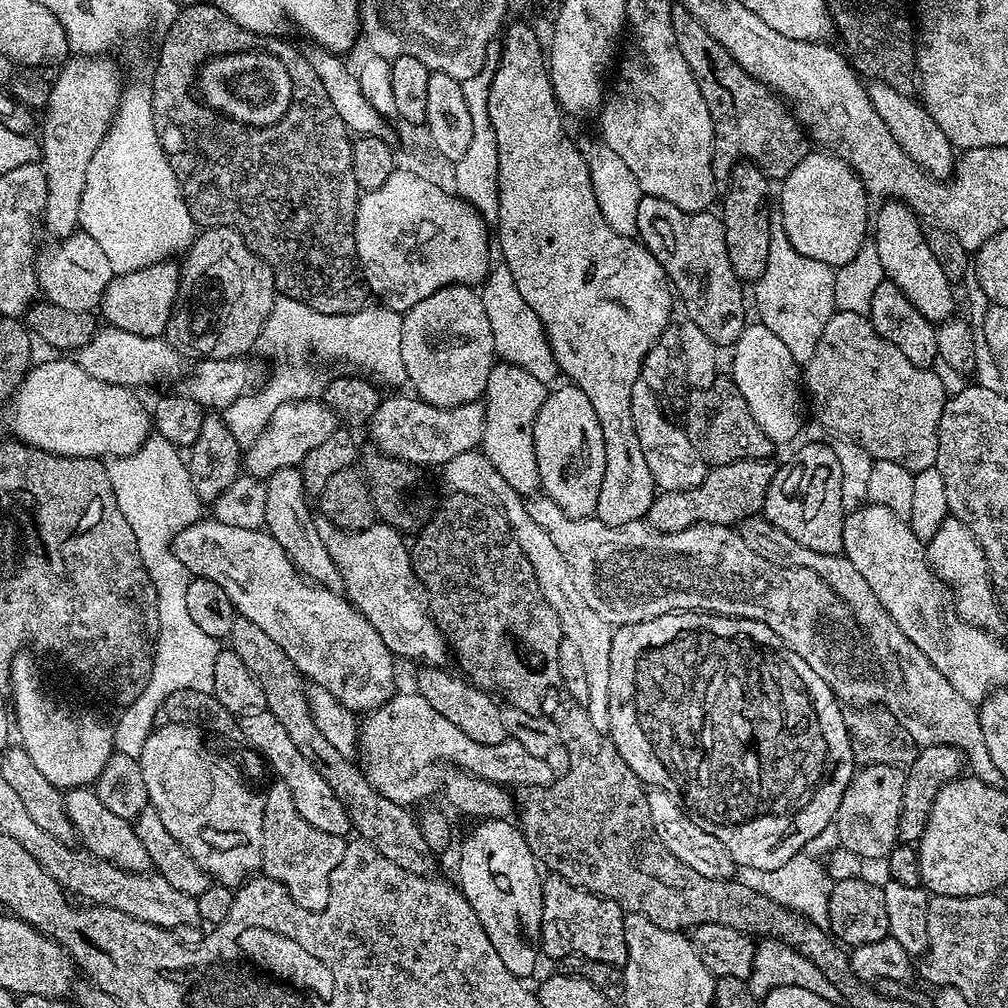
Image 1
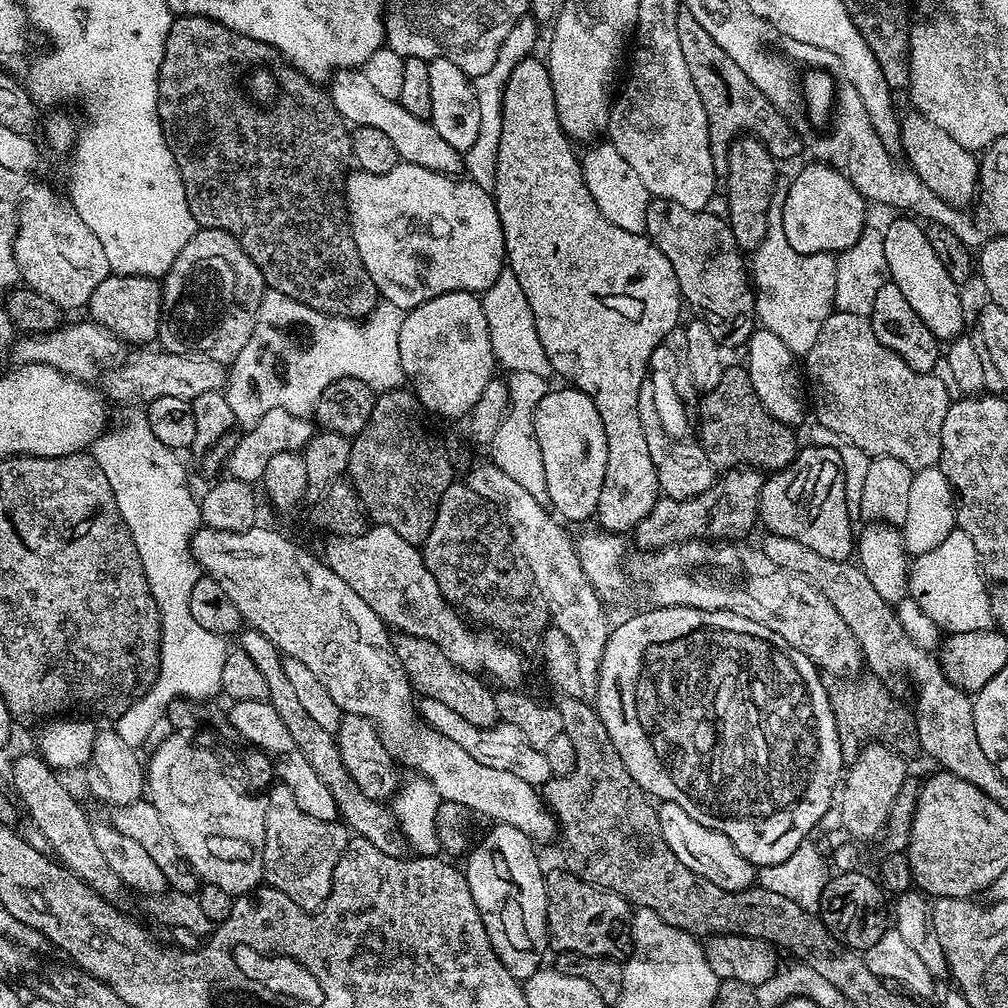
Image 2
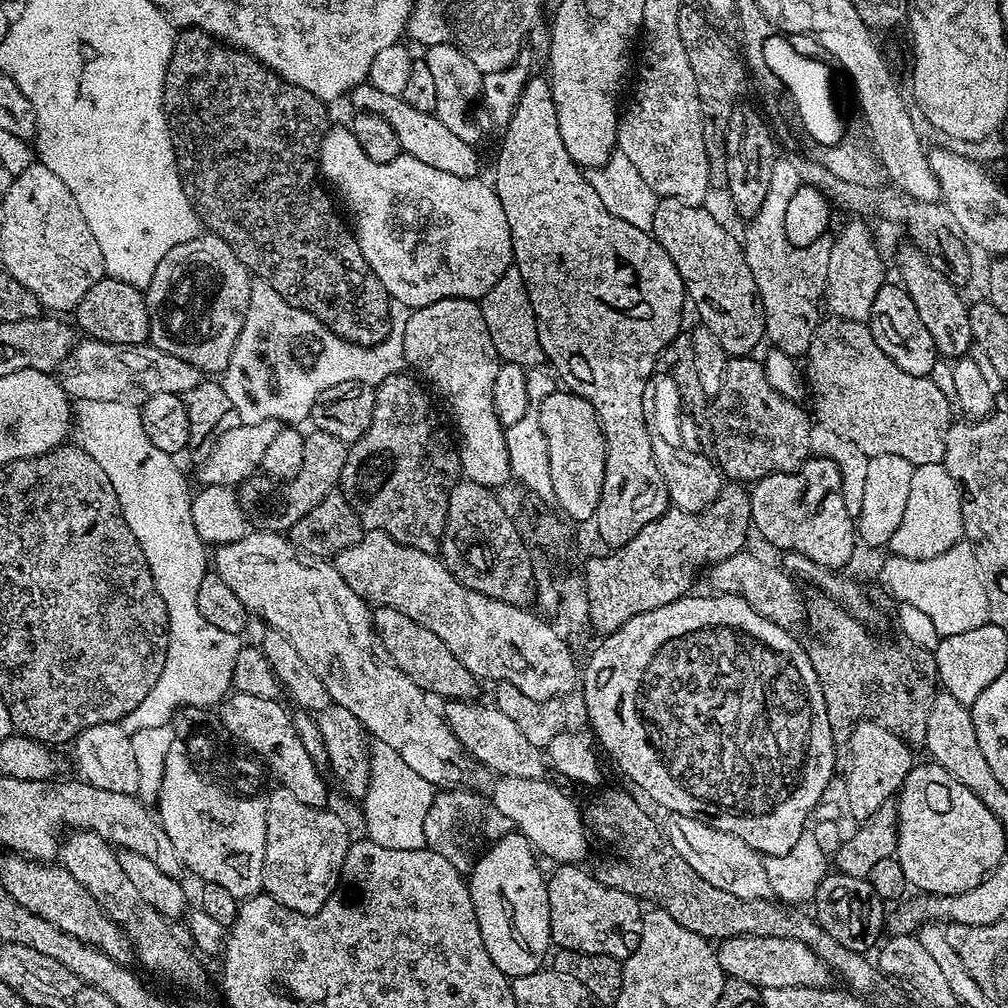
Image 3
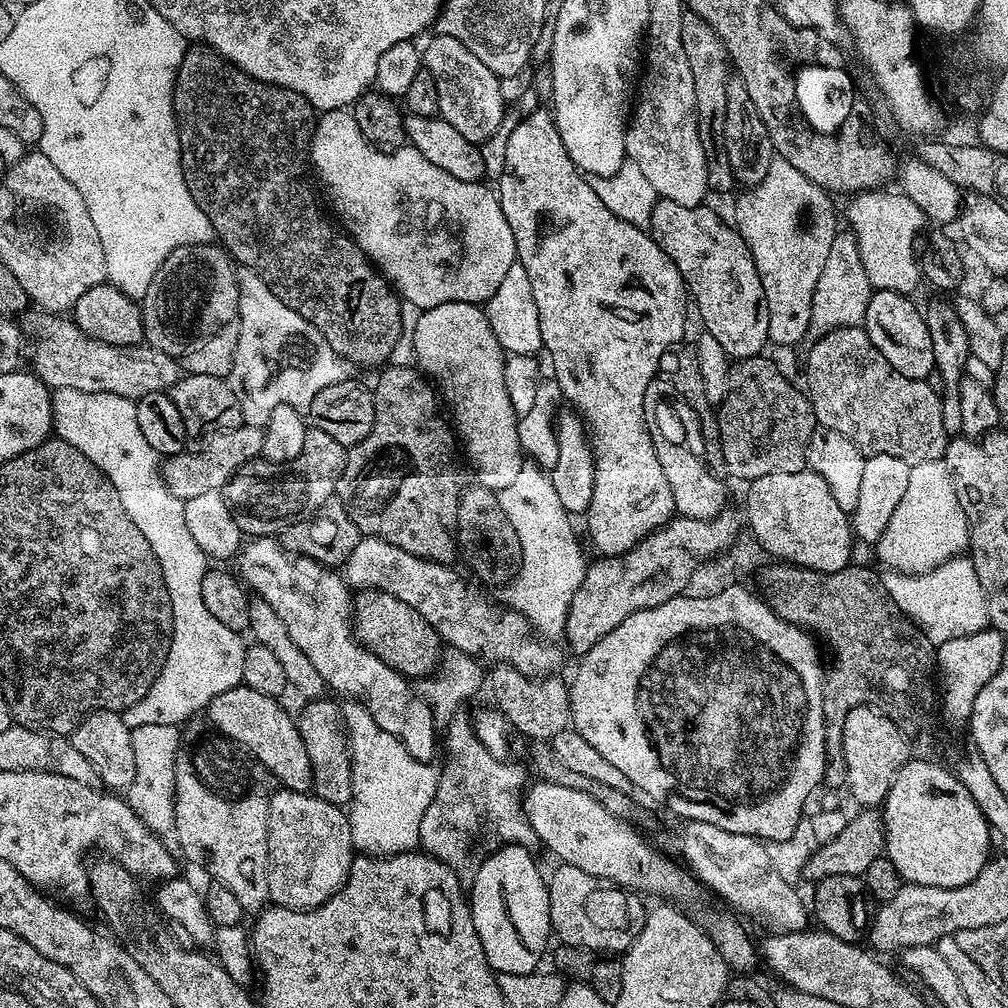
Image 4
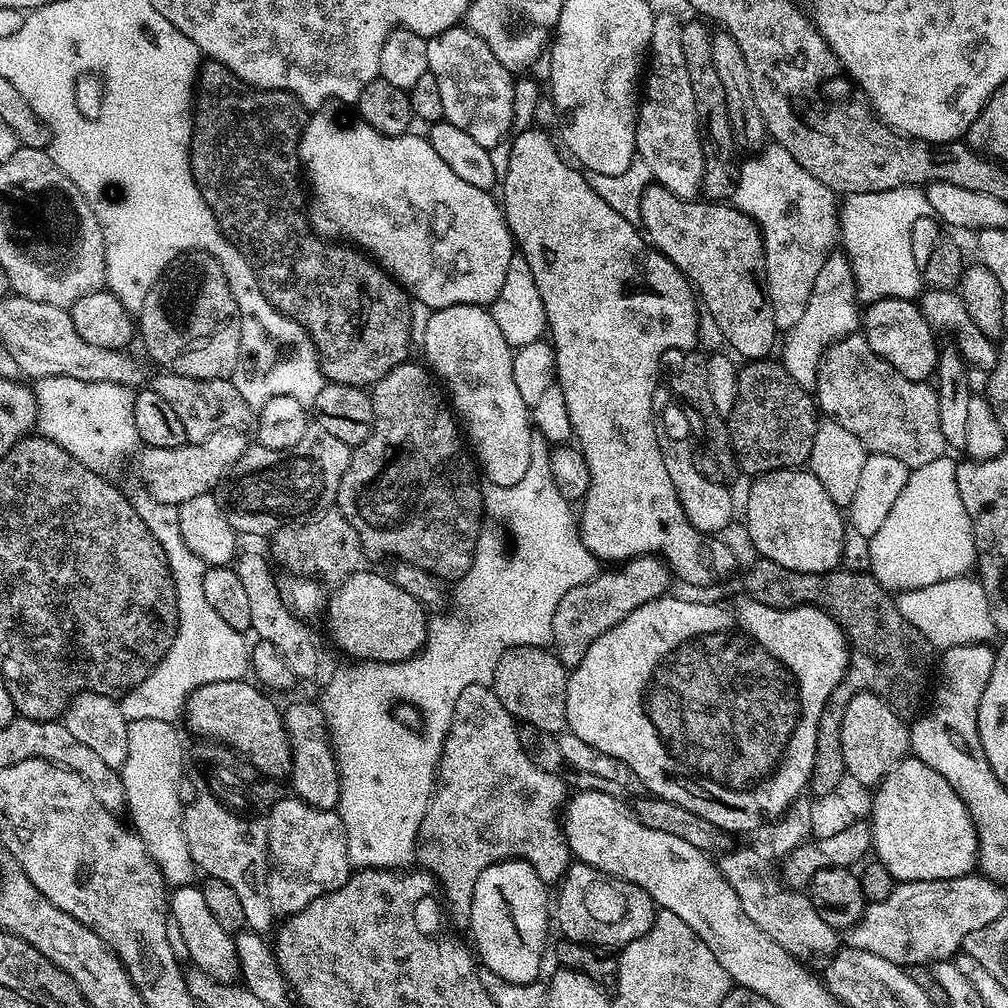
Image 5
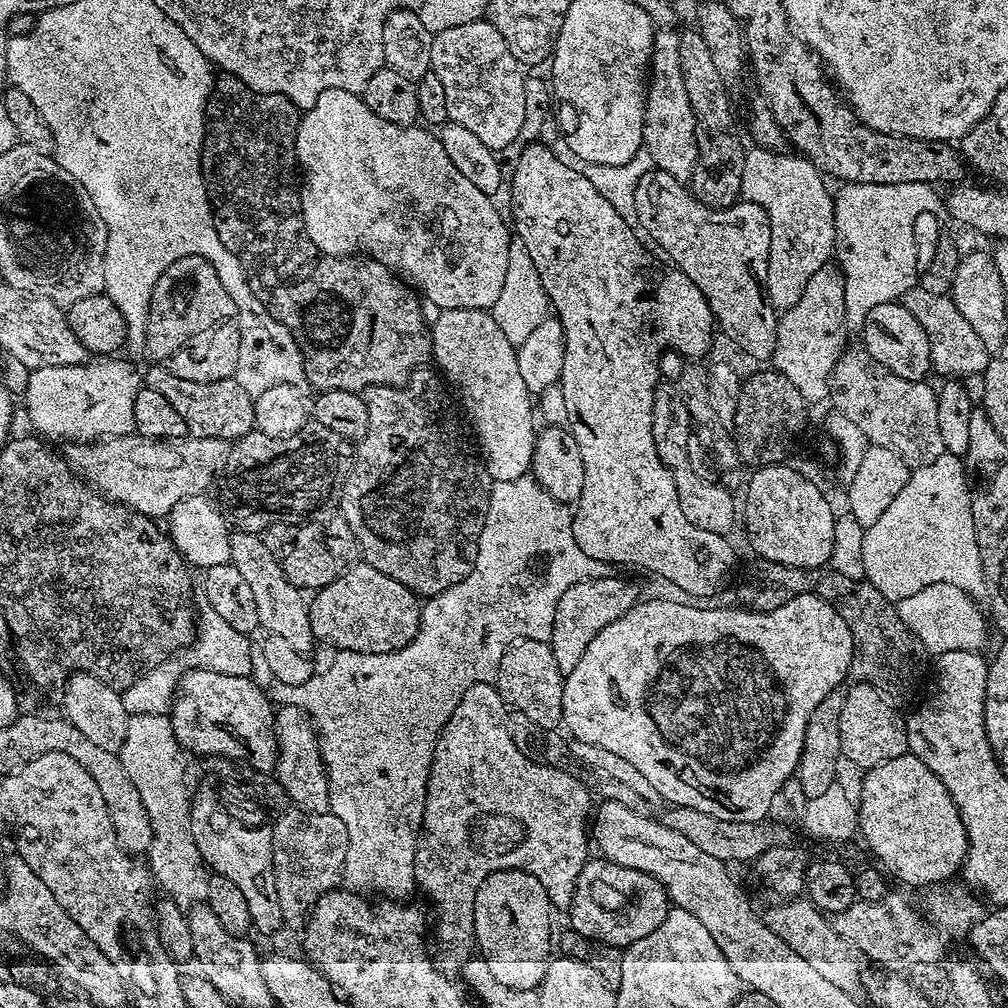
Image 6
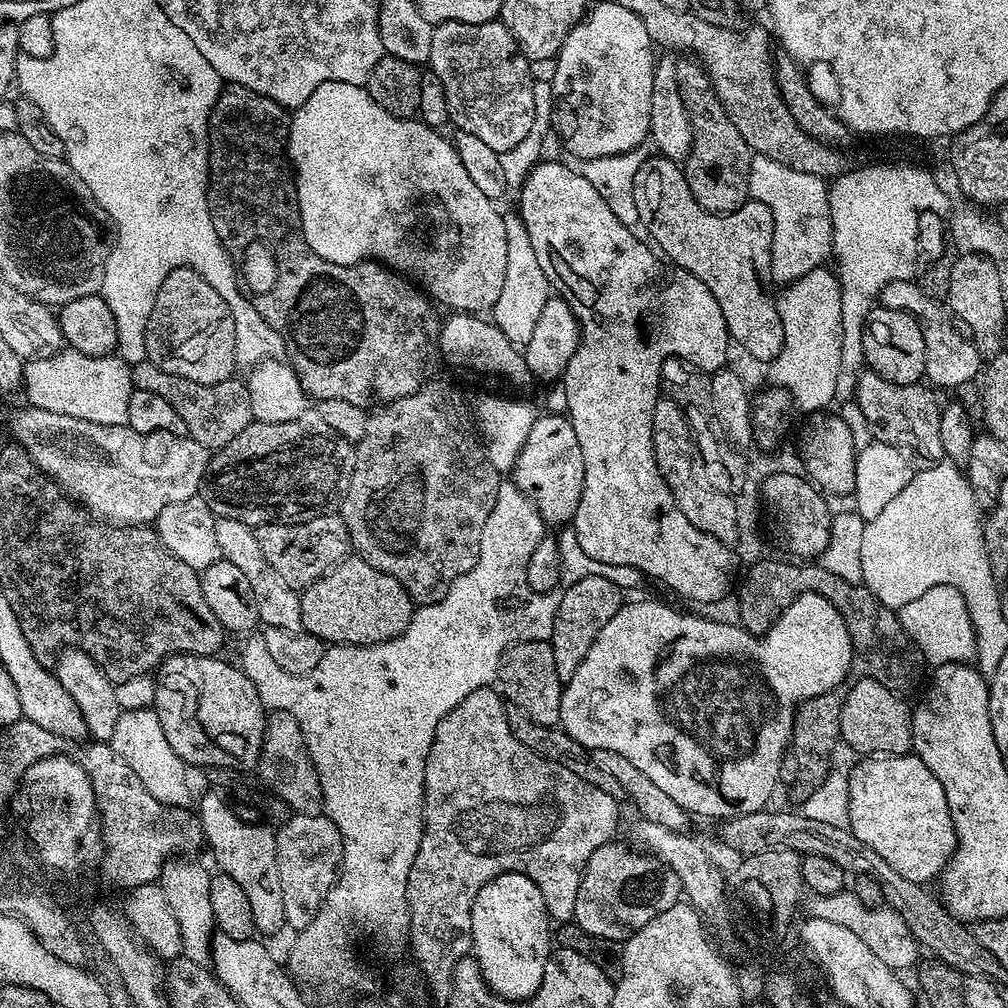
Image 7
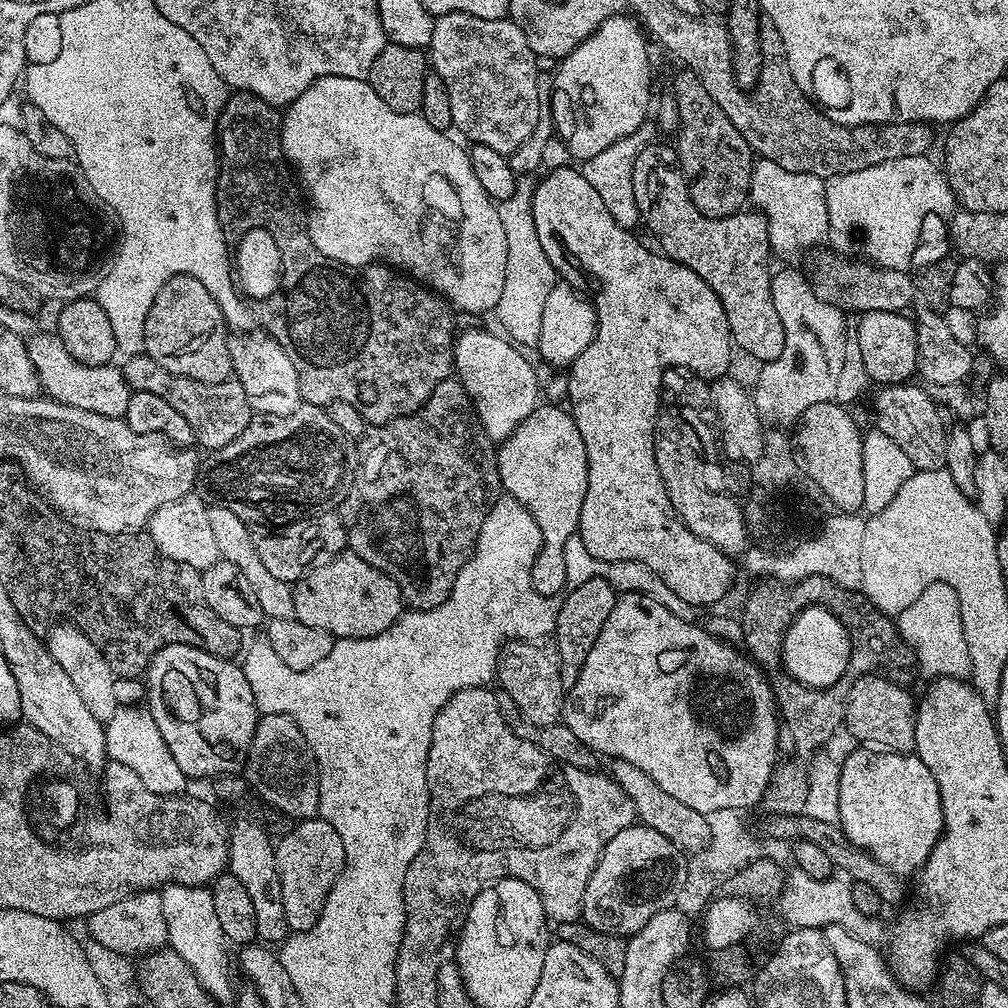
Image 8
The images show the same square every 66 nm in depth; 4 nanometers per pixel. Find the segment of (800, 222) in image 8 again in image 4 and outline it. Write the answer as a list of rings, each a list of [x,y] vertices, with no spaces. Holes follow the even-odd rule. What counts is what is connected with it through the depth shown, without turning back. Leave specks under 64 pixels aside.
[[[773,158],[770,170],[762,182],[751,185],[736,200],[734,227],[746,242],[754,258],[764,291],[764,305],[770,314],[769,341],[788,348],[805,335],[812,326],[814,286],[826,266],[830,246],[834,242],[838,225],[832,209],[833,197],[819,188],[806,174],[798,174],[790,162]],[[808,212],[808,225],[803,228],[800,219]]]

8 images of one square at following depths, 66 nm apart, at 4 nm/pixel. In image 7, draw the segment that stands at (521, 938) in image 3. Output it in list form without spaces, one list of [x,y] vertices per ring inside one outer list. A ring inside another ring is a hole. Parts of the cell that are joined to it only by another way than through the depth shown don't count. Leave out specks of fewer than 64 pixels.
[[[507,872],[482,886],[478,890],[478,898],[474,898],[472,907],[472,950],[471,955],[476,957],[478,966],[482,972],[482,978],[502,998],[531,1001],[535,996],[538,986],[542,982],[542,974],[546,974],[546,962],[554,951],[554,932],[550,927],[550,917],[542,890],[530,878],[526,878],[517,872]]]

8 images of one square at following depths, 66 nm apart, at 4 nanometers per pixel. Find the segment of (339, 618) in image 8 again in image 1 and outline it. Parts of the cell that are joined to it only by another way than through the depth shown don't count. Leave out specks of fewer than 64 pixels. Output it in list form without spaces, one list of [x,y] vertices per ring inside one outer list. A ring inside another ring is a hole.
[[[424,666],[421,669],[416,676],[417,685],[415,684],[420,696],[426,698],[426,702],[430,702],[430,706],[434,706],[434,710],[438,710],[442,718],[450,718],[450,722],[454,722],[454,726],[458,726],[462,734],[470,734],[470,738],[483,744],[497,744],[509,739],[504,713],[501,705],[496,705],[498,700],[493,693],[476,687],[463,675],[451,676],[450,673],[443,672],[443,667]]]

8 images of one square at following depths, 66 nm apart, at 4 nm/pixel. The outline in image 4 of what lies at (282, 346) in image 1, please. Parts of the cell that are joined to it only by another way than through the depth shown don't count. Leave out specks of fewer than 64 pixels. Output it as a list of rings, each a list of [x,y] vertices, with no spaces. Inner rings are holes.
[[[240,266],[236,269],[236,281],[240,295],[240,337],[226,379],[230,390],[234,390],[238,416],[243,423],[263,426],[278,406],[287,404],[297,410],[307,410],[318,390],[349,379],[348,361],[341,360],[330,342],[302,314],[279,300],[263,276]]]

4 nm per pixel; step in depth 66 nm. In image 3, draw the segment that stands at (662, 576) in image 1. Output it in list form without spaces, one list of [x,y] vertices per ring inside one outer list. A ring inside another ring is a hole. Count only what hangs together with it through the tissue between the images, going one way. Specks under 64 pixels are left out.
[[[745,550],[726,558],[722,562],[711,565],[712,584],[717,593],[737,596],[742,598],[747,607],[758,610],[762,618],[774,622],[778,626],[792,630],[795,624],[805,619],[806,607],[804,600],[800,597],[800,592],[796,589],[796,584],[791,575],[783,567],[775,568],[772,564],[767,564],[764,560],[759,560],[756,556],[751,556],[751,551]]]

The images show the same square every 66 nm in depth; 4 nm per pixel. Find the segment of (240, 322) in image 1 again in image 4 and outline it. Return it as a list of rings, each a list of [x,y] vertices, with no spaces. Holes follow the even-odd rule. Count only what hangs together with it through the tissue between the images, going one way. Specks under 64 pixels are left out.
[[[219,243],[174,250],[158,266],[142,301],[147,347],[170,354],[188,374],[227,377],[240,337],[237,265]]]

